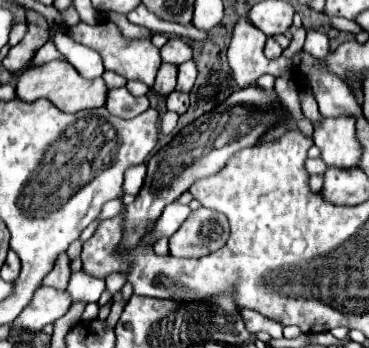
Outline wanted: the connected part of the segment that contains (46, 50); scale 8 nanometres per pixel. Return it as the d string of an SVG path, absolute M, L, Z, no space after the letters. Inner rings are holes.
M48 40L48 42L46 42L46 44L36 52L36 58L32 58L32 62L30 62L30 64L44 64L44 62L54 60L54 58L64 58L64 56L56 50L54 42L52 42L52 40Z

